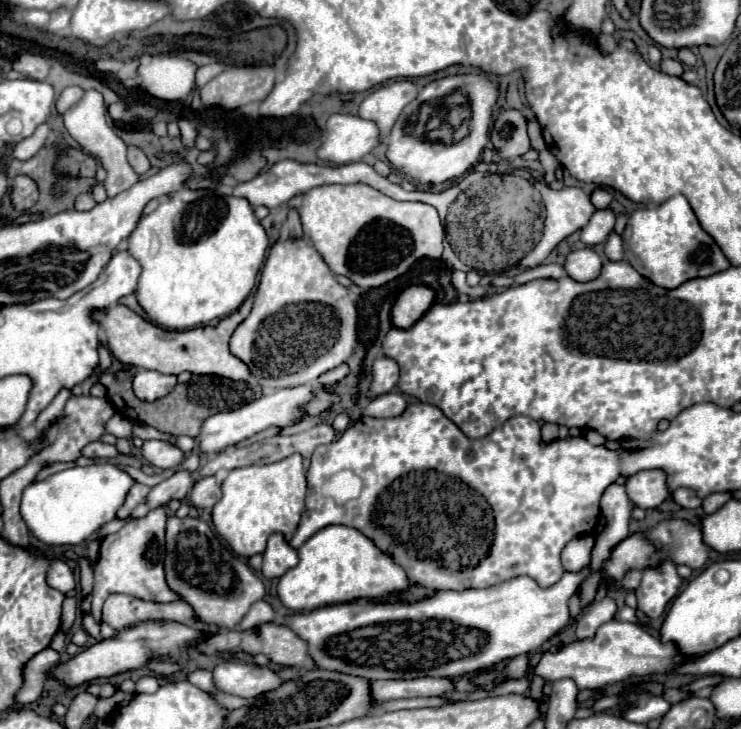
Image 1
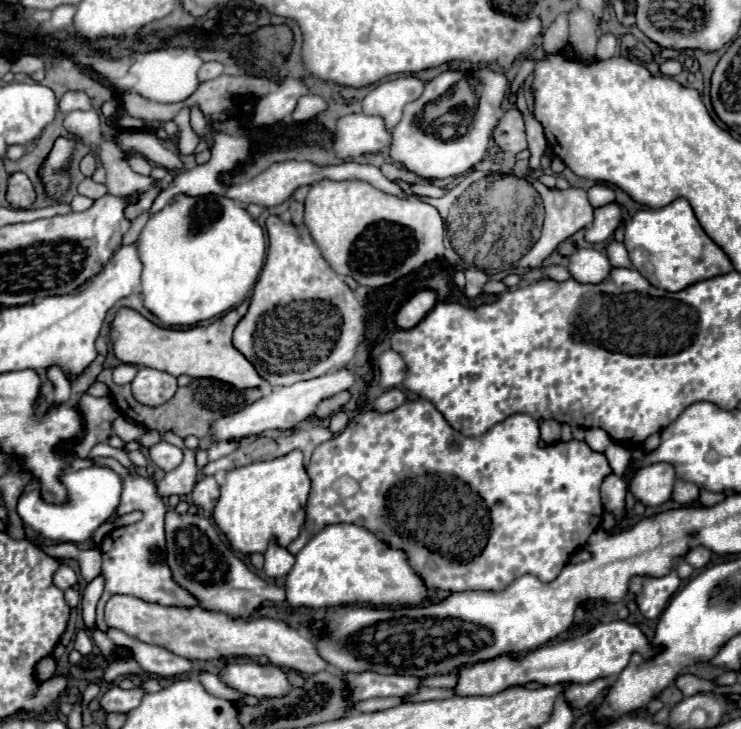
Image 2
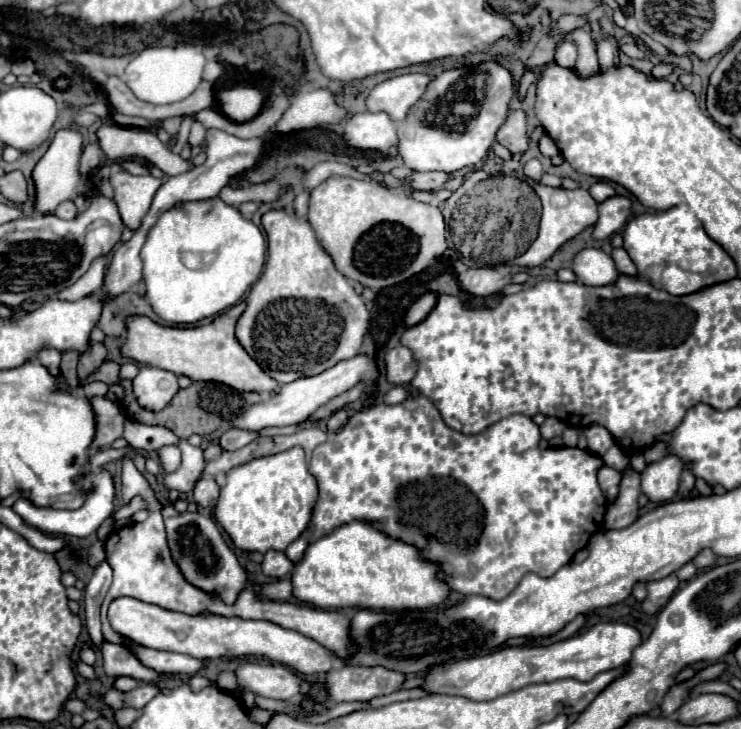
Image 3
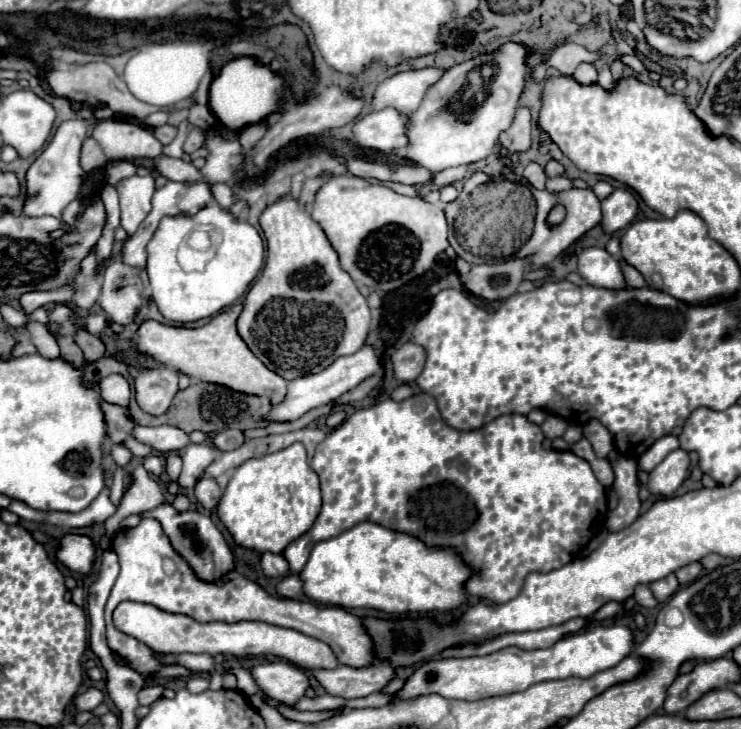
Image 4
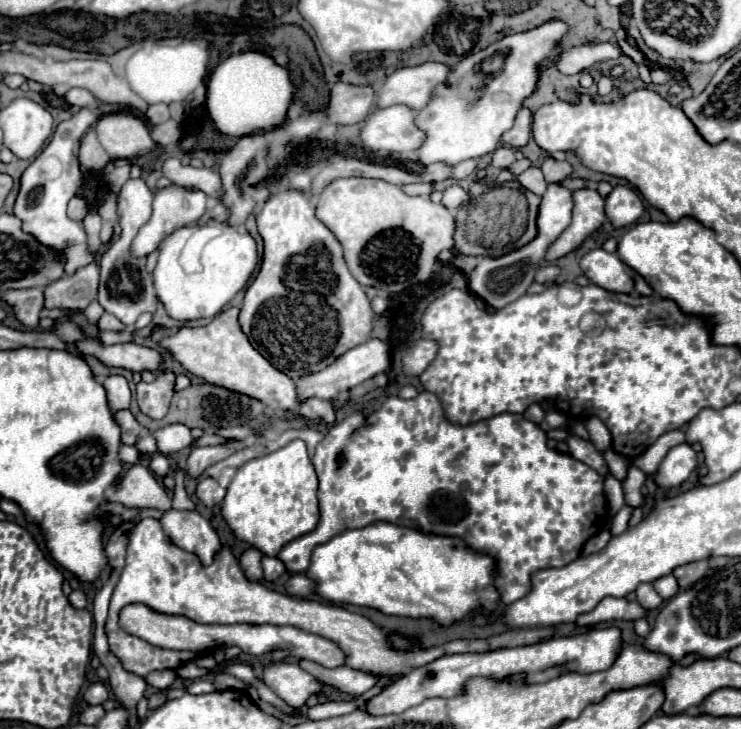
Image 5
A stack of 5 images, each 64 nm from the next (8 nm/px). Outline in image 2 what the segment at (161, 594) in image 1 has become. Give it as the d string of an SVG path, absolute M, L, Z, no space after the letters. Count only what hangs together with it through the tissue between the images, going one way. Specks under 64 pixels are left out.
M106 442L104 444L96 444L96 448L92 448L90 456L102 456L102 458L116 458L118 462L122 462L126 468L130 468L130 476L124 478L124 484L117 508L117 515L124 515L134 510L144 512L144 518L136 524L112 530L110 534L106 534L106 538L102 540L100 552L102 552L102 568L100 574L104 578L104 592L98 600L96 606L96 624L100 630L106 632L106 622L104 622L104 604L110 596L114 594L130 594L136 596L140 600L148 600L148 602L156 602L156 604L164 604L164 606L196 606L196 600L190 592L186 592L184 588L180 588L170 574L168 564L164 562L164 514L166 514L166 506L162 502L162 498L156 496L156 486L150 478L144 478L134 464L128 460L126 452L122 448L112 448Z

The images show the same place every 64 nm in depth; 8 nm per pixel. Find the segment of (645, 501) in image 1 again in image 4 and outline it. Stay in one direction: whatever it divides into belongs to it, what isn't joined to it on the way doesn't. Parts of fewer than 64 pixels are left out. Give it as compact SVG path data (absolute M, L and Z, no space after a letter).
M684 450L670 452L654 470L648 472L648 490L658 496L672 496L686 478L690 458Z

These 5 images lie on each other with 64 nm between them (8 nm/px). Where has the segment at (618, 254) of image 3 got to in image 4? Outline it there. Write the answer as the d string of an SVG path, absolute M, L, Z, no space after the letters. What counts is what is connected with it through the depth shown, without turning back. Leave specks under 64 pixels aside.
M620 258L620 268L622 268L622 272L624 272L624 278L626 278L626 284L628 284L628 286L632 286L632 288L642 288L642 286L646 284L644 278L640 276L640 272L638 272L636 268L632 268L632 266L628 266L628 262L622 260L622 258Z

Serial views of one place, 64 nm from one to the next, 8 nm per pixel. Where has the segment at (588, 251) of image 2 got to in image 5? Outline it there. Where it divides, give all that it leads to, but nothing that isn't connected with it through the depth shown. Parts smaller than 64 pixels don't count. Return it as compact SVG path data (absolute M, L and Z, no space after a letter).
M604 248L590 250L586 256L582 256L580 268L592 284L604 290L628 294L634 288L628 266L616 254L610 254Z

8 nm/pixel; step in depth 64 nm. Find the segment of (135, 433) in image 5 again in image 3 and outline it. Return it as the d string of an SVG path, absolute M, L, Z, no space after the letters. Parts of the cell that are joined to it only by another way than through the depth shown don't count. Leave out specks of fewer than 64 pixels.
M94 396L88 400L92 404L92 410L96 412L96 436L90 444L90 450L98 450L100 446L108 446L122 436L122 426L126 418L120 406L110 398Z

